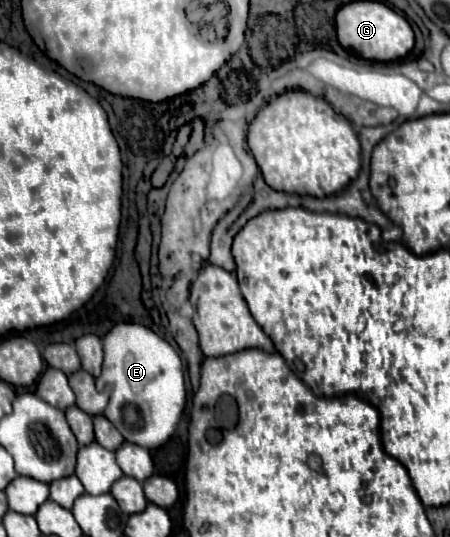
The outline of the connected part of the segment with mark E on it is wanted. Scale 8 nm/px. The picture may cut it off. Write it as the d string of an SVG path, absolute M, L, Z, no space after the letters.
M118 323L102 343L106 347L106 359L96 387L98 391L110 387L110 401L104 417L108 417L128 443L146 449L162 447L172 437L186 405L180 355L154 331L134 323Z

